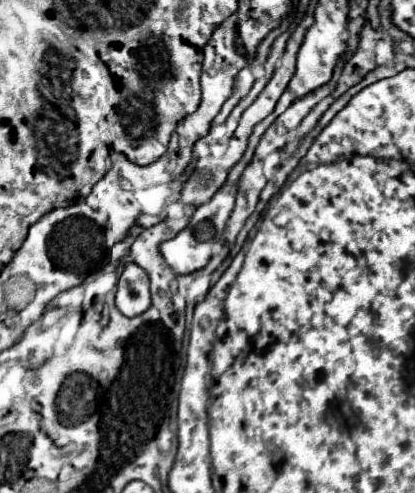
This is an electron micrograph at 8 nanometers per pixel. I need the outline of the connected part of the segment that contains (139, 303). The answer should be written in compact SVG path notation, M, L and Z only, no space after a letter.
M129 263L119 277L115 305L125 317L137 317L149 309L149 277L147 273Z

